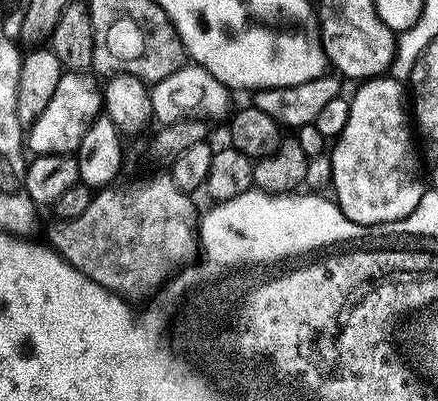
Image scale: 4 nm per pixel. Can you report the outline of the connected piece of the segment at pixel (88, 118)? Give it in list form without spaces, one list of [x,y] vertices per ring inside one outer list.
[[[65,70],[59,78],[59,86],[55,86],[55,94],[51,94],[51,102],[47,102],[47,110],[37,116],[36,122],[31,125],[27,132],[27,148],[30,153],[42,156],[43,154],[70,154],[76,153],[77,148],[83,142],[83,134],[93,124],[93,121],[103,112],[103,88],[100,83],[89,77],[90,73],[85,70]]]

